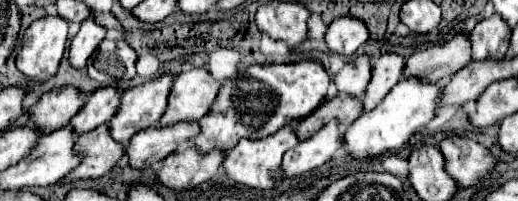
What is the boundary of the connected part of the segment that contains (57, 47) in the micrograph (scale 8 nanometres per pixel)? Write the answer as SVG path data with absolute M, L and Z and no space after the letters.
M60 16L40 18L30 24L16 56L18 70L34 82L46 82L58 72L68 38L68 22Z

